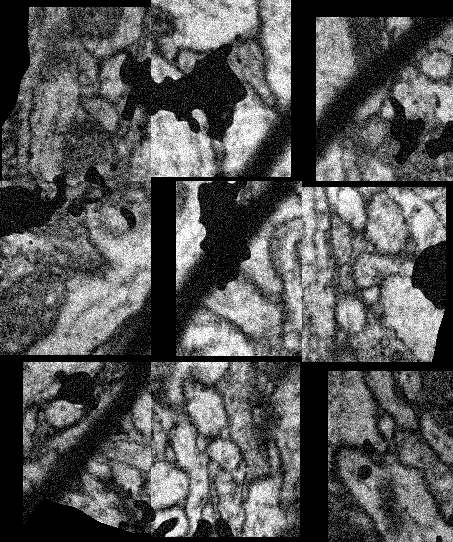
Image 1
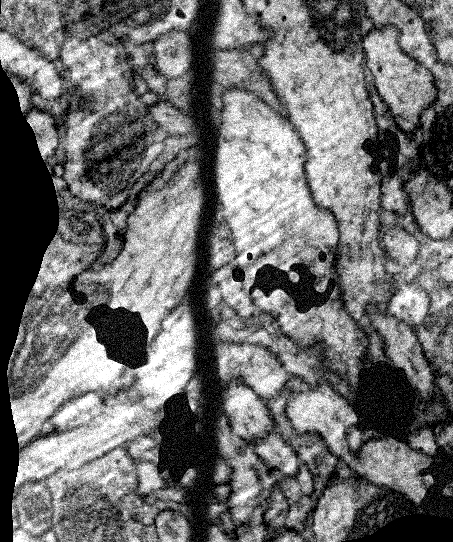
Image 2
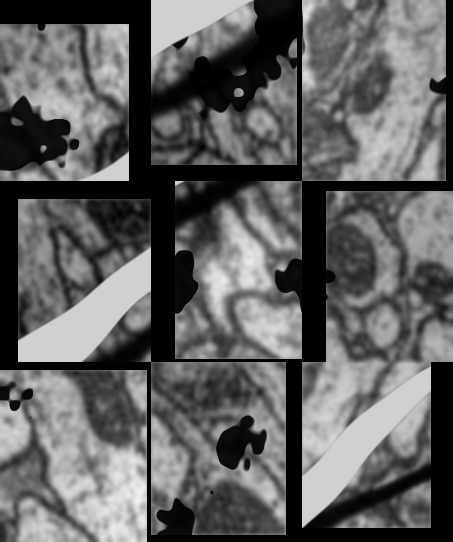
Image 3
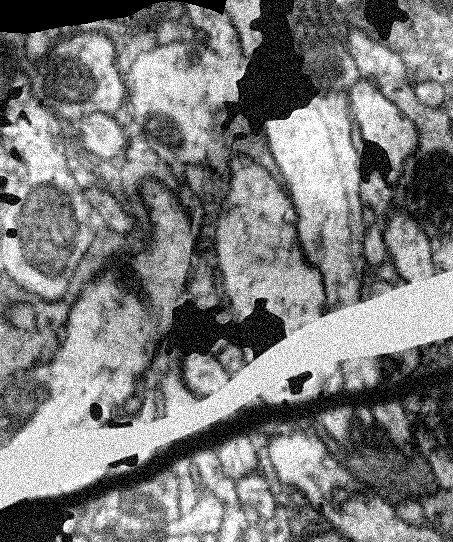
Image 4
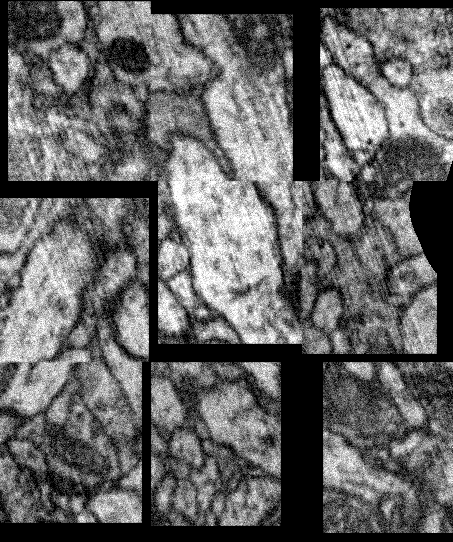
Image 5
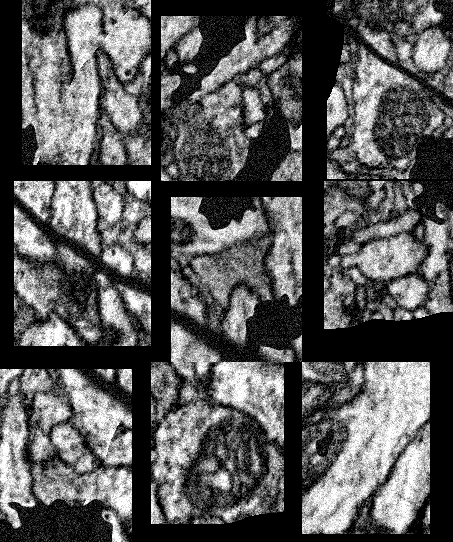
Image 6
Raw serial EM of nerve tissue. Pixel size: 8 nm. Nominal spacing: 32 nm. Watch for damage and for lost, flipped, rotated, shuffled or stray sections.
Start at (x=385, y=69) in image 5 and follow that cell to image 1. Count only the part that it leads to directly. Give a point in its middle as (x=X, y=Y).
(x=438, y=66)

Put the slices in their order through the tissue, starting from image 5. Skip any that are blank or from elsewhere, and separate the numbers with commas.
5, 4, 2, 6, 3, 1

